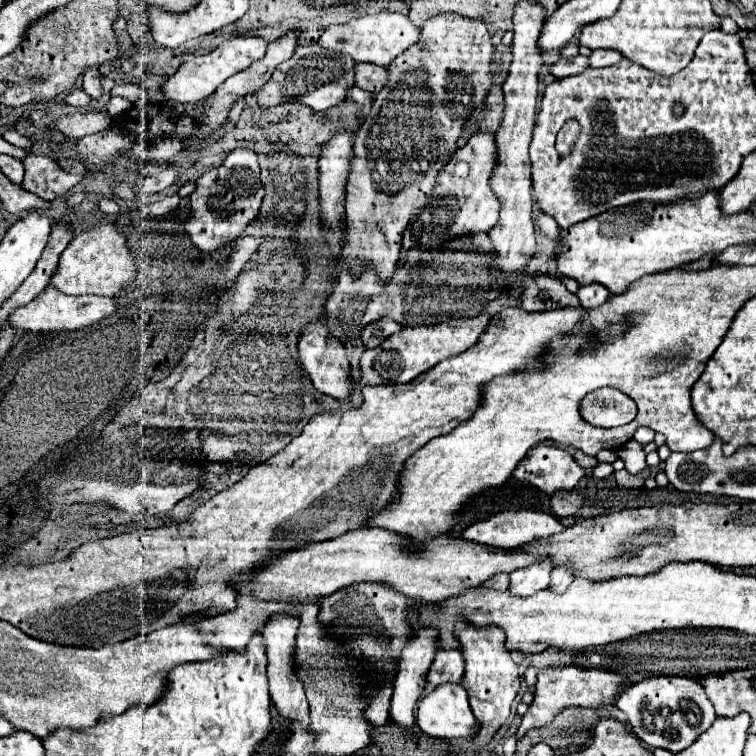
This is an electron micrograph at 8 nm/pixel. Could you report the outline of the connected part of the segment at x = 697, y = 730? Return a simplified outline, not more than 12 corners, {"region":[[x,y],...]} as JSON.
{"region":[[653,676],[617,708],[649,748],[689,748],[715,720],[693,678]]}

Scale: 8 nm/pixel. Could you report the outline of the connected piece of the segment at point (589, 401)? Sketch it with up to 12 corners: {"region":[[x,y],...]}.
{"region":[[601,388],[581,400],[591,426],[629,424],[637,406],[621,390]]}

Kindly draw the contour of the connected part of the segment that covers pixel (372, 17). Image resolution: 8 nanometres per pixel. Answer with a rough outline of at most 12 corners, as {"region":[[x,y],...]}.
{"region":[[395,12],[329,26],[319,46],[387,68],[421,28]]}

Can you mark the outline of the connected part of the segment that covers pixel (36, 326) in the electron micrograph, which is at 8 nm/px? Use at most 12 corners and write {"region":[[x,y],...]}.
{"region":[[47,286],[11,314],[13,328],[79,330],[117,310],[109,296]]}

